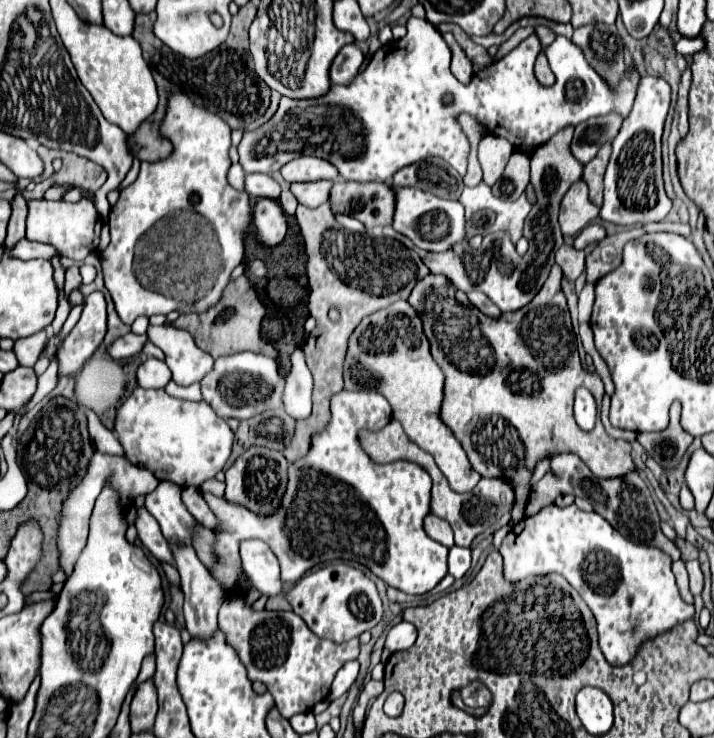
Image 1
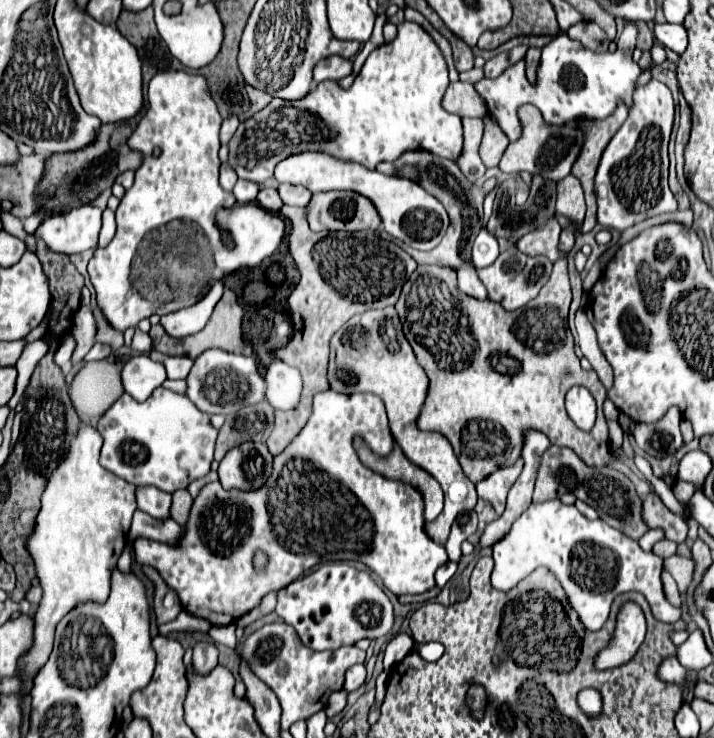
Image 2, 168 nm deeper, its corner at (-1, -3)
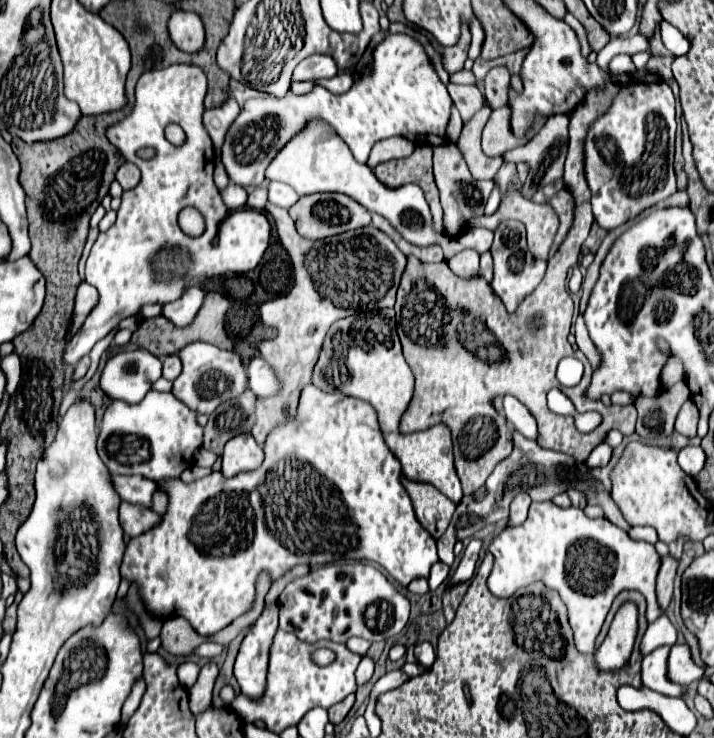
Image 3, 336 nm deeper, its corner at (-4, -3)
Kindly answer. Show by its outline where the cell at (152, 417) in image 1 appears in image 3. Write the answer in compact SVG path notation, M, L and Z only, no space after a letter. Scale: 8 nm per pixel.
M150 390L138 404L114 400L102 418L98 436L98 452L110 474L140 474L154 482L180 478L190 468L194 452L202 446L204 428L198 424L196 410L184 406L174 394Z

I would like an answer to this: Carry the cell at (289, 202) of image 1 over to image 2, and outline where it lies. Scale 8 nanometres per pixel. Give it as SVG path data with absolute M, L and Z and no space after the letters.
M263 186L263 188L259 190L259 194L257 194L257 202L259 202L261 208L271 210L271 212L279 212L281 206L283 206L283 202L281 202L277 190L271 188L271 186Z

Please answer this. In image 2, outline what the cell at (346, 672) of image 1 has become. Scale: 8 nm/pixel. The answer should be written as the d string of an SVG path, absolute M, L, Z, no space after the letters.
M355 664L355 666L351 666L349 670L347 670L347 674L345 674L345 690L357 690L361 684L365 682L365 666L363 664Z

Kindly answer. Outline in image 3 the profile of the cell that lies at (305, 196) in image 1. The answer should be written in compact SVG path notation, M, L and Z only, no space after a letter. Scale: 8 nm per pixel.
M270 182L268 186L268 200L276 206L282 206L282 208L290 208L294 206L294 202L298 200L300 196L288 186L288 184L280 184L280 182Z

